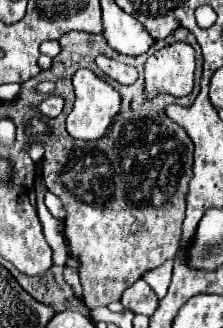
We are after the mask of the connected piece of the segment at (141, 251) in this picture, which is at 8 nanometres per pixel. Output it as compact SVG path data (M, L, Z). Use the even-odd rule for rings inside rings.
M67 32L59 38L61 52L59 52L59 56L53 58L51 68L43 70L41 74L35 76L35 82L41 82L41 80L55 82L55 94L59 94L67 100L61 116L57 116L49 122L51 130L53 130L51 136L39 138L39 142L45 148L45 156L41 160L41 174L43 174L43 182L45 182L47 190L53 192L61 200L61 204L67 212L67 216L65 216L65 238L69 242L71 256L79 258L79 262L81 262L79 276L81 276L81 286L83 286L83 300L89 308L101 308L101 306L107 306L111 302L119 302L121 292L127 286L135 284L147 270L153 270L153 268L161 266L165 260L173 258L177 248L179 248L181 222L185 218L185 194L187 194L187 184L191 180L191 166L193 166L193 140L177 122L173 122L165 114L165 108L169 104L184 103L184 106L191 106L195 102L200 91L202 58L201 61L196 62L195 83L191 94L180 99L173 98L173 96L161 96L161 98L157 96L153 102L147 102L145 96L143 96L145 94L143 70L147 58L157 52L159 48L171 44L169 42L181 40L179 36L183 36L183 34L175 32L171 38L156 41L143 56L129 58L129 56L123 56L123 54L117 54L115 50L111 50L101 36L93 36L93 34L87 34L87 32ZM99 54L135 66L139 70L137 82L131 84L131 86L123 86L115 80L109 82L109 78L95 66L95 58ZM79 68L91 68L99 78L113 84L115 90L119 90L119 94L123 98L123 106L121 106L119 114L115 116L111 130L103 138L91 140L91 142L75 140L65 130L65 118L71 112L73 102L75 102L71 76Z

